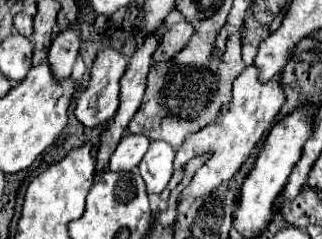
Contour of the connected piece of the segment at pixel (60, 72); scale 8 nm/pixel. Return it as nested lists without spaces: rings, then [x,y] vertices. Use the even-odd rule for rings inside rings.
[[[73,28],[57,32],[51,50],[49,50],[49,64],[53,68],[55,78],[69,78],[71,76],[71,68],[75,64],[75,58],[79,54],[79,46],[81,46],[81,34]]]

